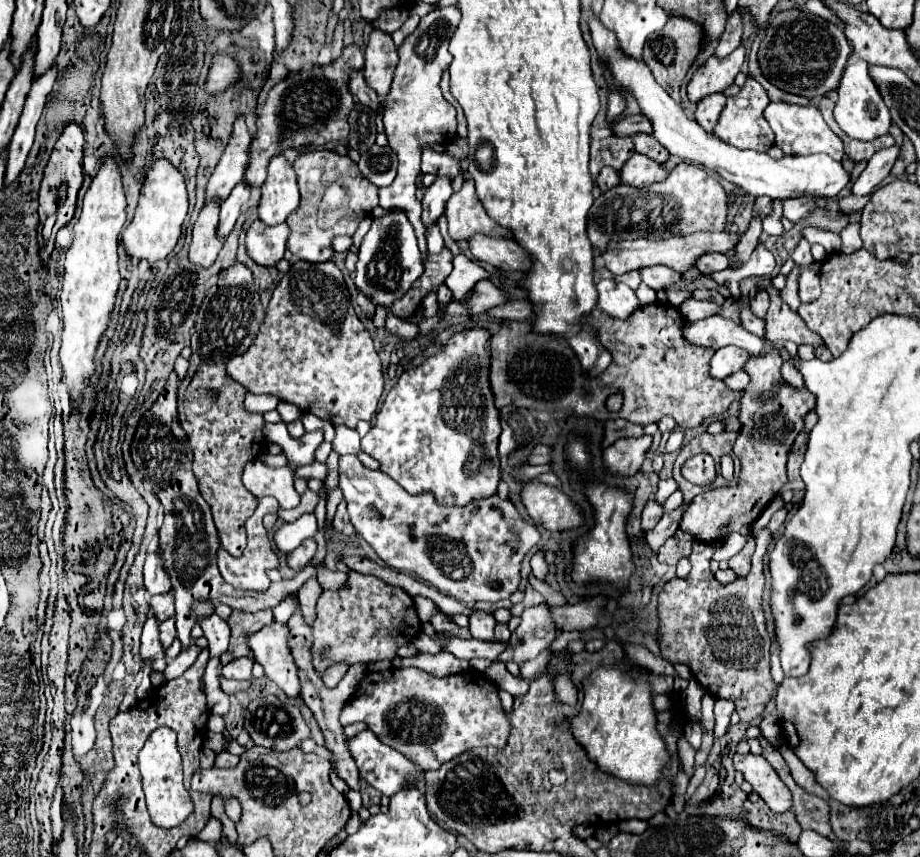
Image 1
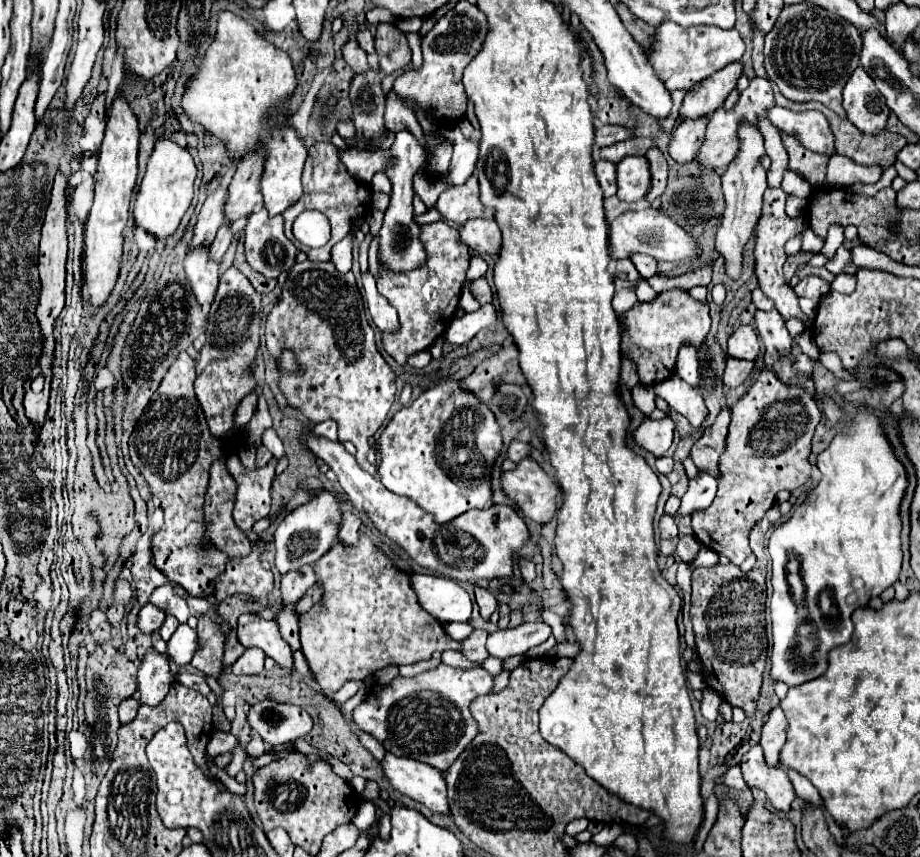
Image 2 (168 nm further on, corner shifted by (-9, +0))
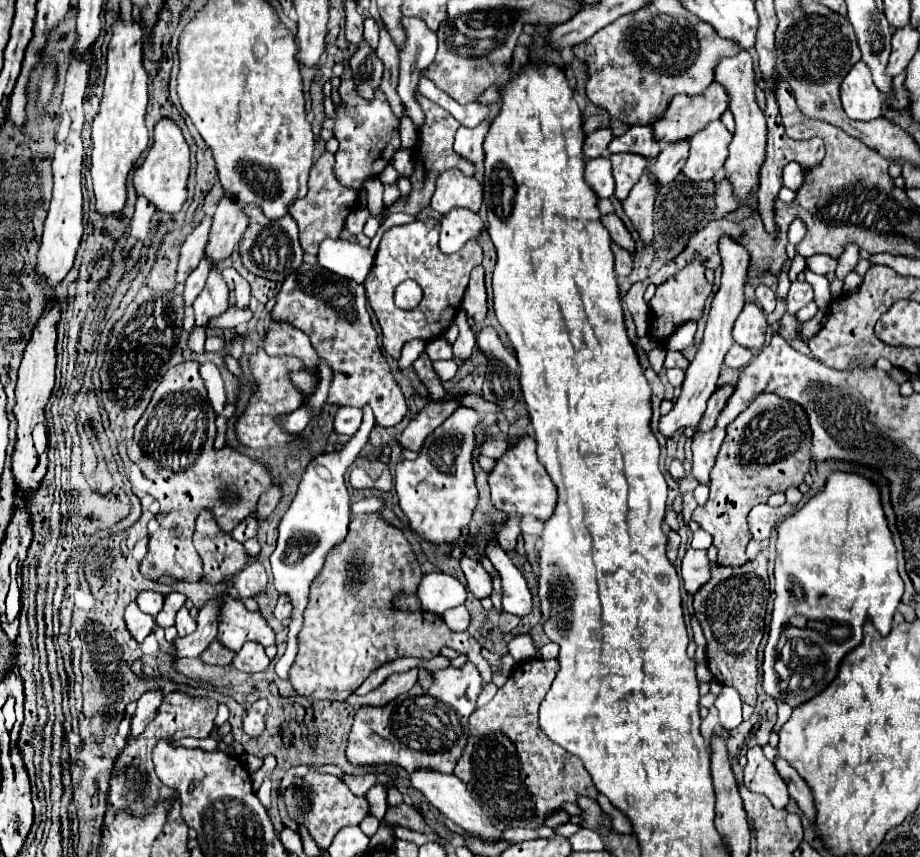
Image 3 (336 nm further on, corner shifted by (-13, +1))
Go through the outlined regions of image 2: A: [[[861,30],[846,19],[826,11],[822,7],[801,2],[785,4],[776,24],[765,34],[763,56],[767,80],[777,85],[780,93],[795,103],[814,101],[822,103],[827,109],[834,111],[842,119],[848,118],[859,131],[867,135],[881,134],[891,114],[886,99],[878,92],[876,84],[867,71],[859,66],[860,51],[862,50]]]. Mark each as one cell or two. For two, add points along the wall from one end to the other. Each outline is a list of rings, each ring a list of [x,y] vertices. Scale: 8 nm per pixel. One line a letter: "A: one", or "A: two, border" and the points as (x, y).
A: two, border (859, 66), (845, 80), (842, 88), (841, 106), (847, 117)

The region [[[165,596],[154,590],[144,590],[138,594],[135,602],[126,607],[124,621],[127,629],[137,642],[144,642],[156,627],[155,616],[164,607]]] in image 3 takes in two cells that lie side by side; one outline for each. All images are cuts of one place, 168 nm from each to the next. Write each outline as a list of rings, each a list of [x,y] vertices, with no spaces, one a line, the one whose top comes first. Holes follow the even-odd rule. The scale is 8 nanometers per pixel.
[[[144,590],[135,601],[145,614],[155,617],[164,607],[165,596],[154,590]]]
[[[136,601],[126,607],[124,621],[132,637],[139,643],[144,642],[146,636],[152,634],[157,625],[155,617],[145,614]]]

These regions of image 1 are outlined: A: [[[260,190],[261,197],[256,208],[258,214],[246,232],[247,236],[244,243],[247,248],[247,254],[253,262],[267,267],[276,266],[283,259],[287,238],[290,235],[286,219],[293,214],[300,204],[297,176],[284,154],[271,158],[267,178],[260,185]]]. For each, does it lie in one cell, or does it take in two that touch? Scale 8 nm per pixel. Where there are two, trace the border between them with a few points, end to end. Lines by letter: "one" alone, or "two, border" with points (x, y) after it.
A: two, border (256, 217), (271, 225), (285, 222)

